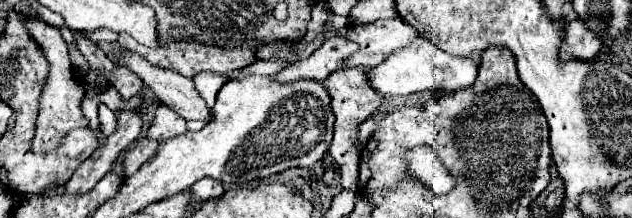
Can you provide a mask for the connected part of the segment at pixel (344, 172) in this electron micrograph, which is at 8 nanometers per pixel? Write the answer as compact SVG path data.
M345 67L345 69L337 69L333 71L325 83L327 89L331 91L331 105L335 111L335 135L329 147L329 155L335 159L339 171L341 171L341 185L343 189L357 189L357 177L359 177L359 159L361 159L361 149L357 143L357 131L359 125L371 117L377 107L381 107L383 103L383 95L379 91L375 91L367 79L369 69L367 67Z

